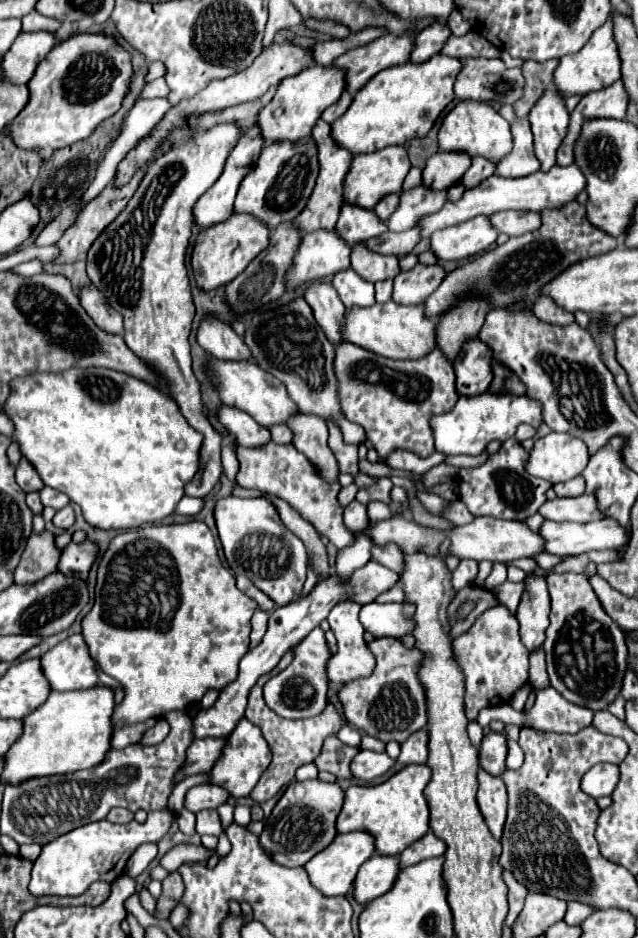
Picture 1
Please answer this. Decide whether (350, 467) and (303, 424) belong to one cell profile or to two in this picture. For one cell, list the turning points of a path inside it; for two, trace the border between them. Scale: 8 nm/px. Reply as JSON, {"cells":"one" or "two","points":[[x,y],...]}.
{"cells":"two","points":[[328,423],[328,445],[333,449],[336,459],[338,460],[339,473]]}

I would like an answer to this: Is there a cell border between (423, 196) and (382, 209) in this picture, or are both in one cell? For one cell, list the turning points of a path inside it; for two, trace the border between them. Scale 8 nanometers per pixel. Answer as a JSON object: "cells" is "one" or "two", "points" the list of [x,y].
{"cells":"two","points":[[387,224],[388,219],[392,216],[392,213],[394,213],[396,207],[399,205],[399,193]]}

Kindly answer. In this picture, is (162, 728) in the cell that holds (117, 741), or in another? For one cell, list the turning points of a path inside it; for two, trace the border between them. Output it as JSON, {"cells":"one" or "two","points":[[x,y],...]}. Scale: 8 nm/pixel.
{"cells":"two","points":[[138,744],[138,741],[142,739],[142,735],[144,735],[144,731],[148,731],[148,729],[152,729],[152,727],[156,726],[160,718]]}

